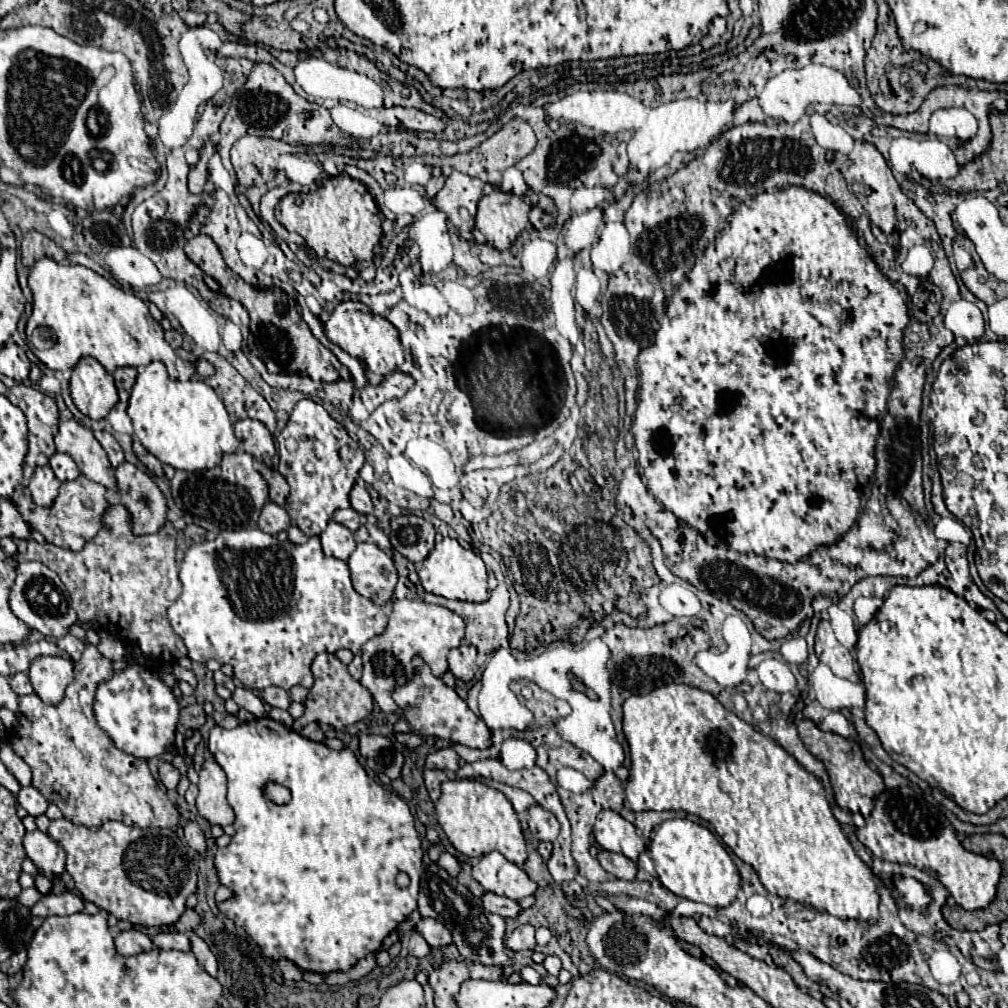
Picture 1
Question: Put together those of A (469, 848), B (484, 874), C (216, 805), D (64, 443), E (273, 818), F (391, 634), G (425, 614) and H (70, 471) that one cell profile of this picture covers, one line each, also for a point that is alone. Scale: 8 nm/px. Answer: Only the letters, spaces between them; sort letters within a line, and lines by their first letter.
A
B
C
D
E
F G
H

